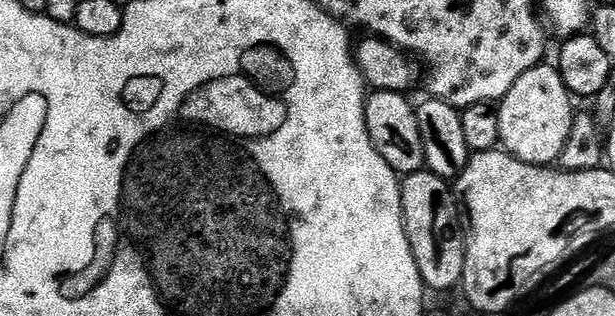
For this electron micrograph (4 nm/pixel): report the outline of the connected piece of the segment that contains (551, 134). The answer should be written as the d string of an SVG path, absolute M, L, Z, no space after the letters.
M546 66L528 69L497 104L498 138L504 150L520 161L554 165L559 162L565 142L568 141L576 107L557 66Z

